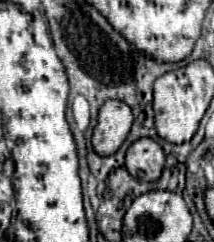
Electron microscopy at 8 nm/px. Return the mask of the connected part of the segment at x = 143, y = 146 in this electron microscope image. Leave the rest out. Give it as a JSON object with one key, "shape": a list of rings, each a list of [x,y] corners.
{"shape":[[[152,138],[136,140],[126,152],[126,170],[142,182],[156,182],[162,176],[164,166],[166,154]]]}

